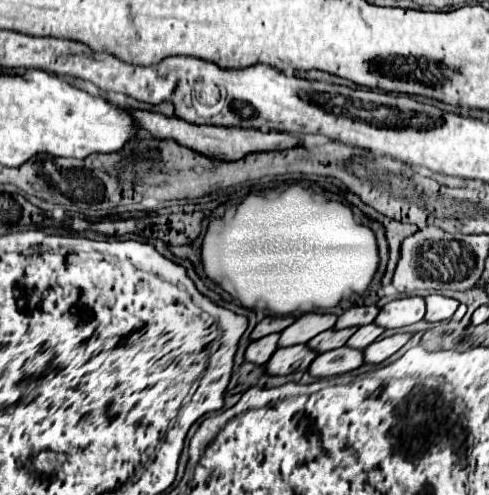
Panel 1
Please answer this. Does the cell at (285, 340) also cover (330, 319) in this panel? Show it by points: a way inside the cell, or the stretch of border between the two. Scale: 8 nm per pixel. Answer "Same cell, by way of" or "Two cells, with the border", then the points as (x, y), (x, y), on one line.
Same cell, by way of (307, 325)

